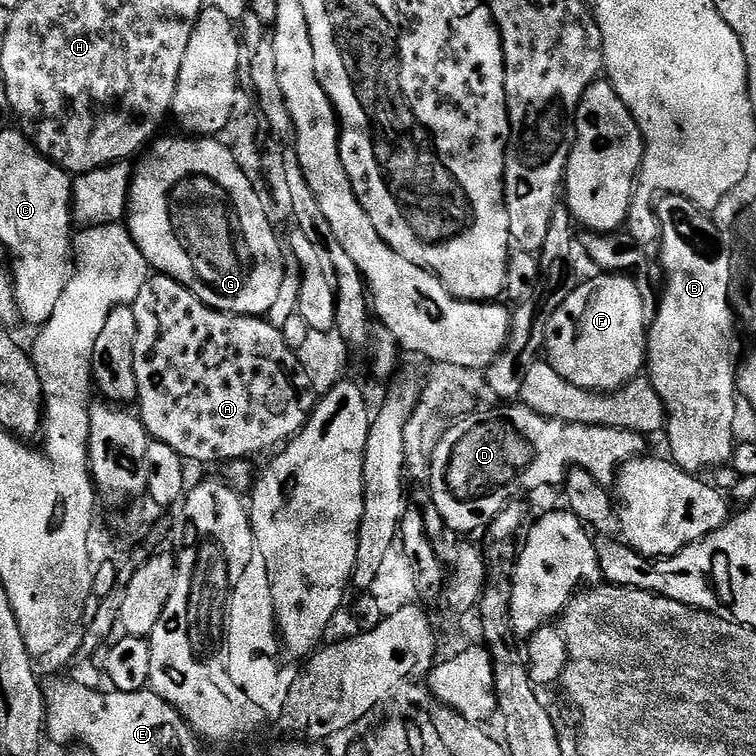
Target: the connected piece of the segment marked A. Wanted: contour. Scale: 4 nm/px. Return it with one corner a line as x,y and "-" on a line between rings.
159,274
149,275
148,281
138,290
138,298
131,303
134,321
137,322
137,337
134,341
134,375
137,379
138,415
144,423
149,437
158,442
166,442
185,462
192,460
196,464
220,464
230,460
252,458
255,452
264,452
267,448
275,449
296,435
304,427
312,409
316,407
317,393
312,390
310,378
304,373
299,355
283,341
281,329
268,324
267,319
258,316
239,316
229,312
219,312
206,306
186,286
174,278

